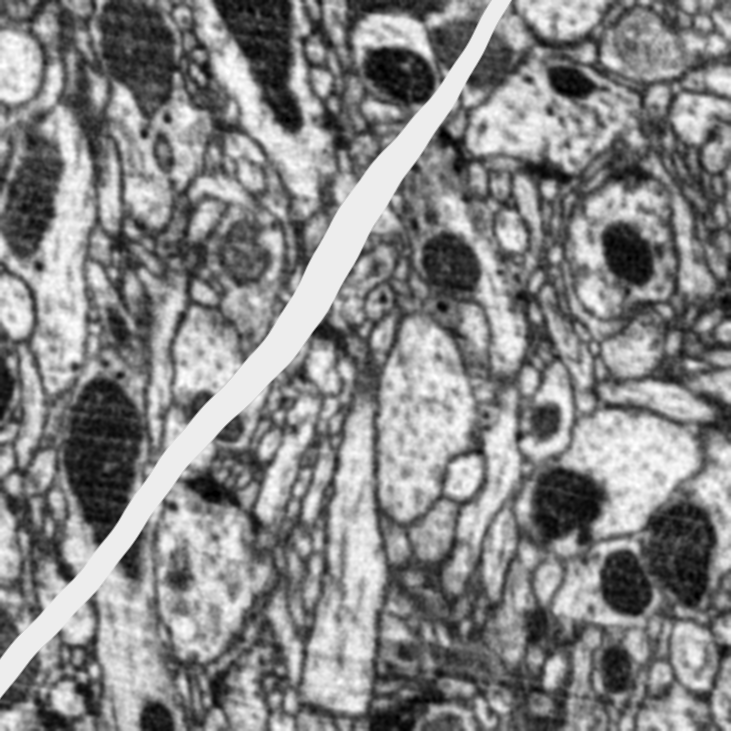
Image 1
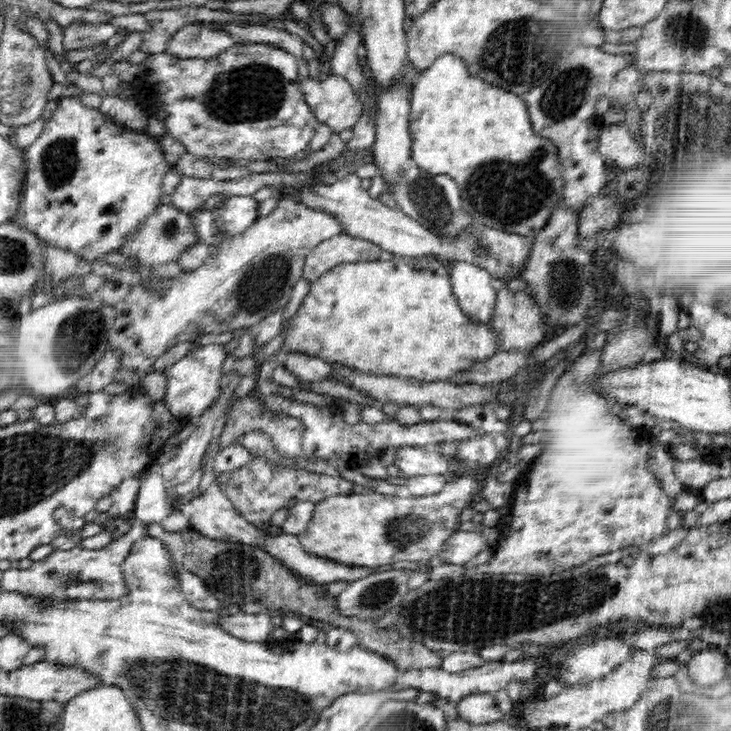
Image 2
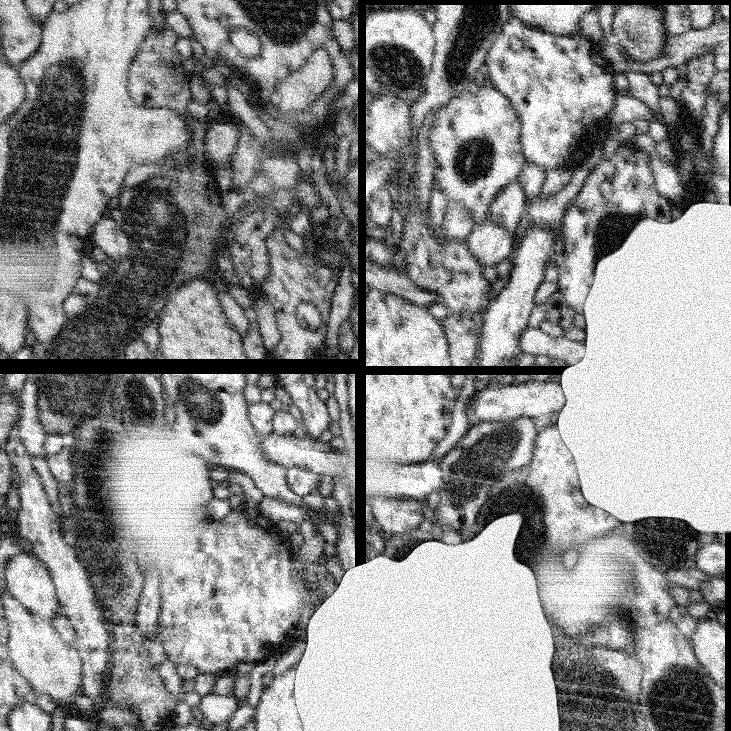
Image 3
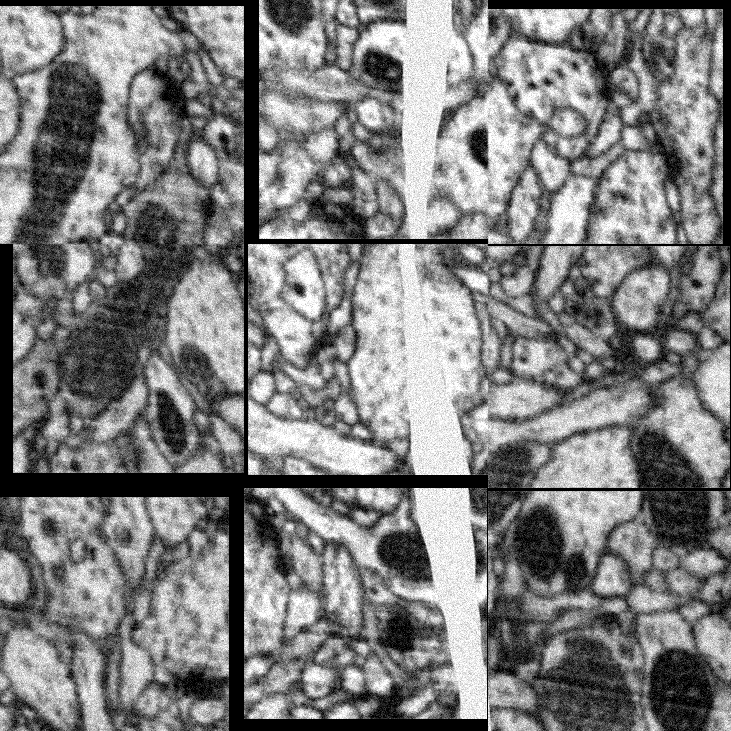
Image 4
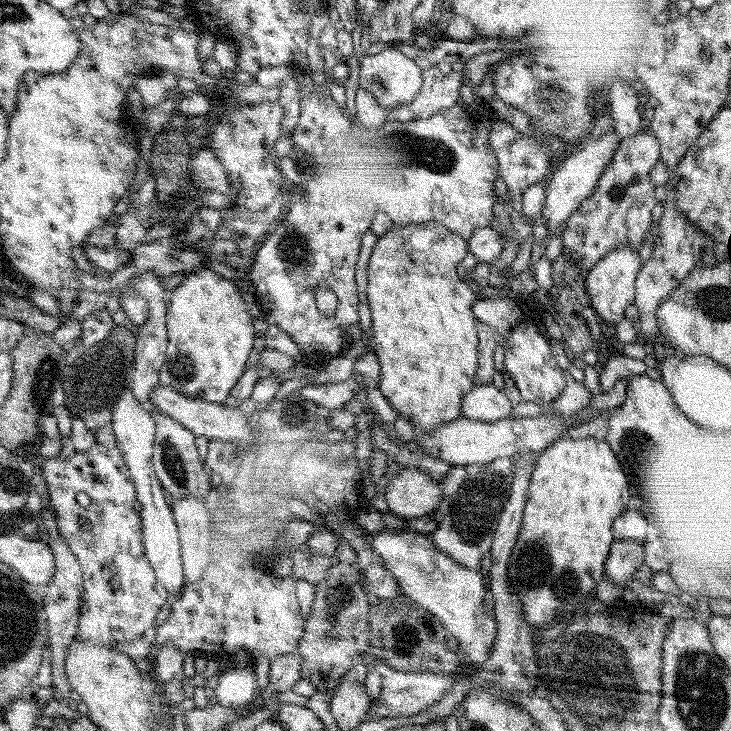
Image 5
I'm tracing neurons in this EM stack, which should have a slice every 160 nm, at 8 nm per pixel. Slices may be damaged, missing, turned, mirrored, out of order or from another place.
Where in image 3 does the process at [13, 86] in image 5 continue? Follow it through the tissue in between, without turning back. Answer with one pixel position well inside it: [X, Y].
[22, 36]

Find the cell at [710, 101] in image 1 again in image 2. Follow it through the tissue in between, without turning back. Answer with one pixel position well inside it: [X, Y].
[78, 36]

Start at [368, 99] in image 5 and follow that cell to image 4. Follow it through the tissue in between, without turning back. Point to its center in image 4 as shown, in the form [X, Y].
[373, 114]

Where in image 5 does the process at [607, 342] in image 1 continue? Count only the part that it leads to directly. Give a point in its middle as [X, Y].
[611, 286]

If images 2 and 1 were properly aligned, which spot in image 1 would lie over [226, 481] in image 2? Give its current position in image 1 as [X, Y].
[249, 228]

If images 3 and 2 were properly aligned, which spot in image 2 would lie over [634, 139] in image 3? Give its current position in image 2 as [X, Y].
[124, 86]

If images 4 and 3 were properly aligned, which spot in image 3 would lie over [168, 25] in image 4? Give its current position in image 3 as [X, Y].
[162, 10]

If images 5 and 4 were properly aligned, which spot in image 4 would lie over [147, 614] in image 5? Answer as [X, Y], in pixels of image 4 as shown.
[111, 630]

